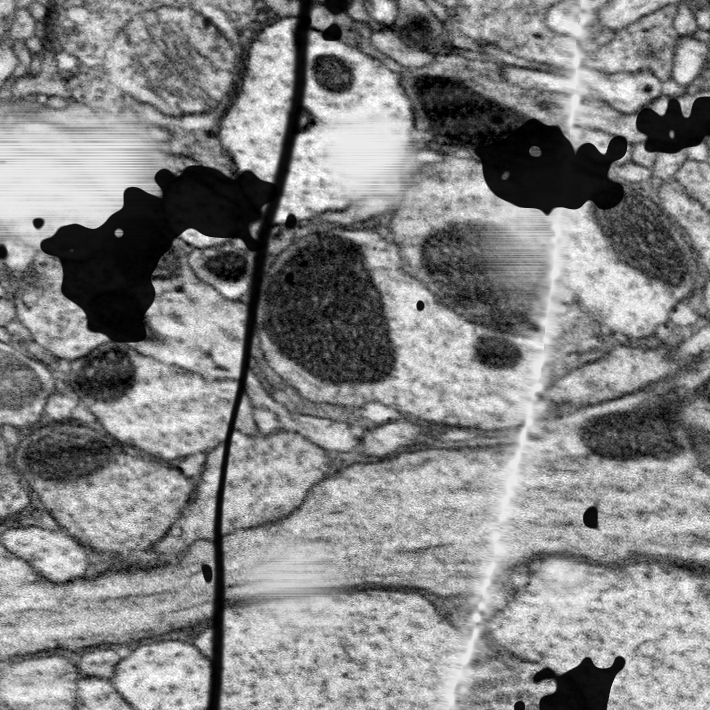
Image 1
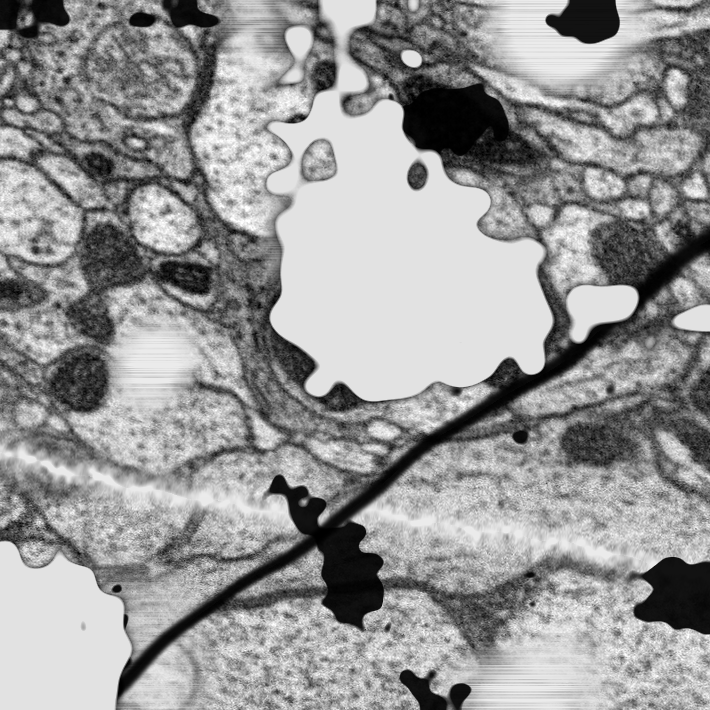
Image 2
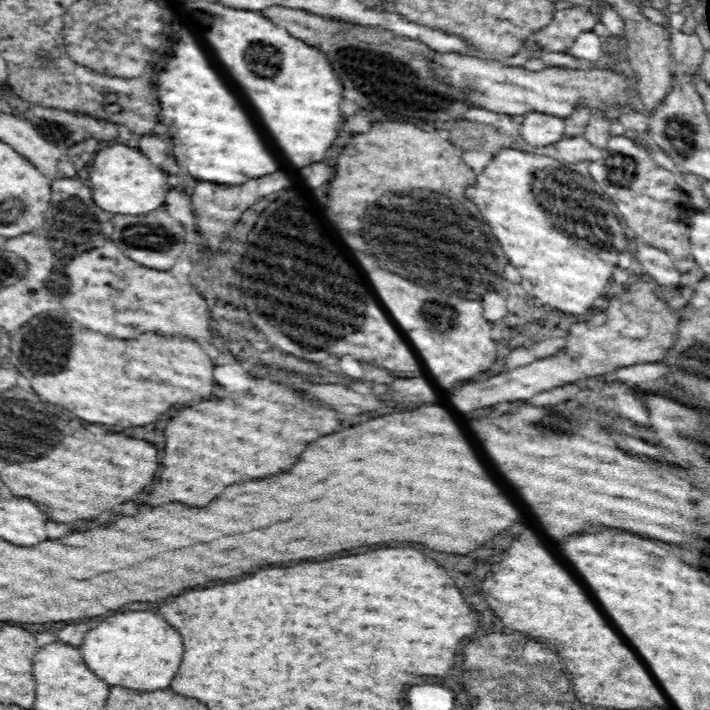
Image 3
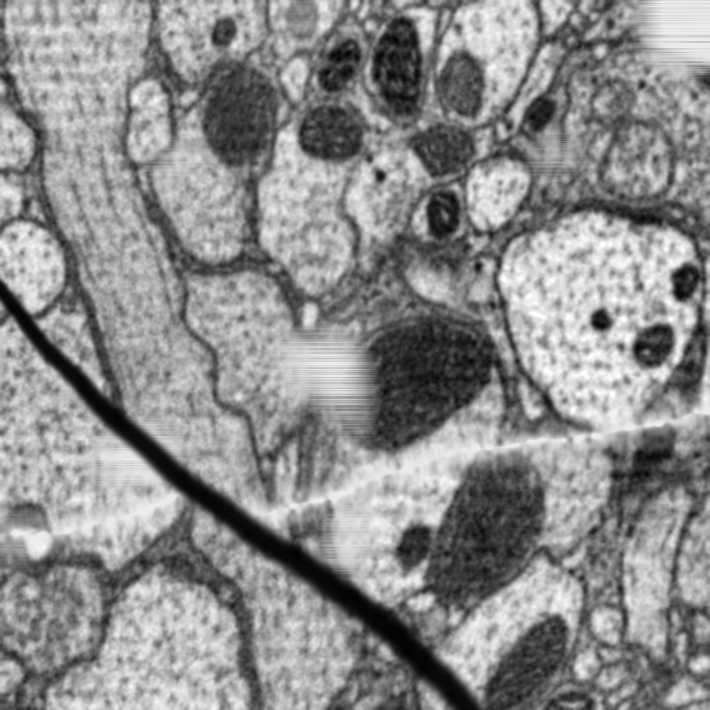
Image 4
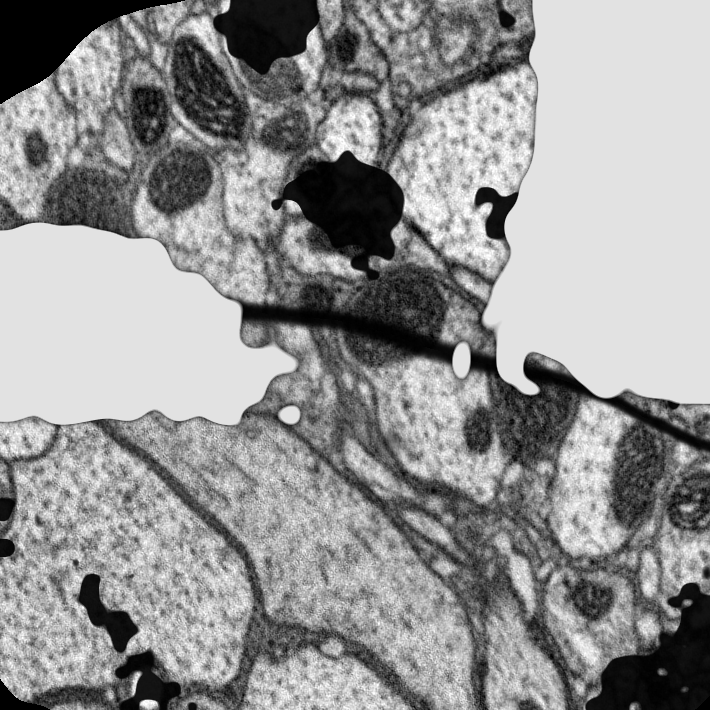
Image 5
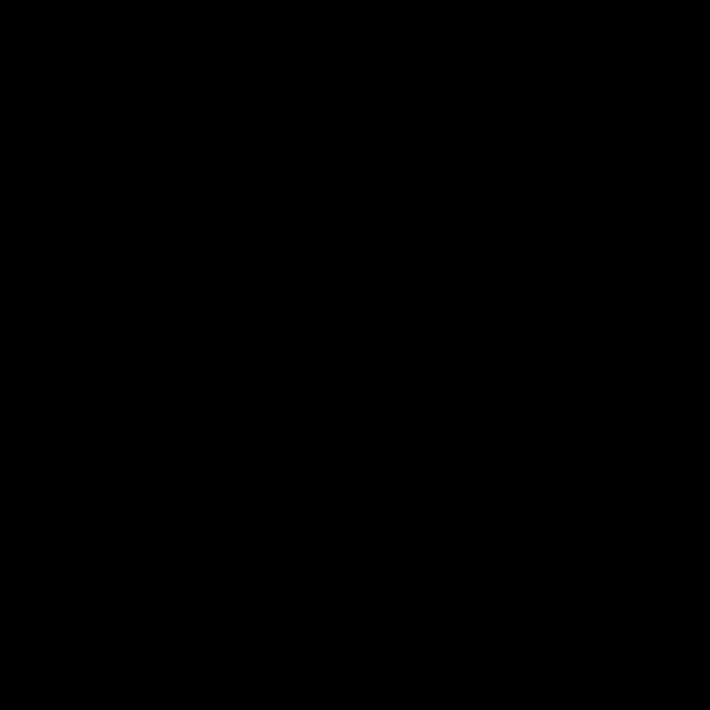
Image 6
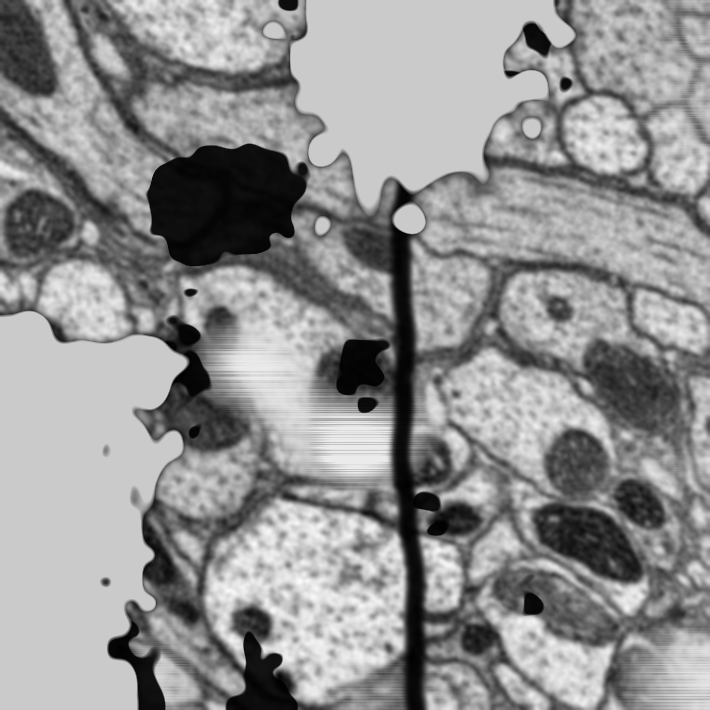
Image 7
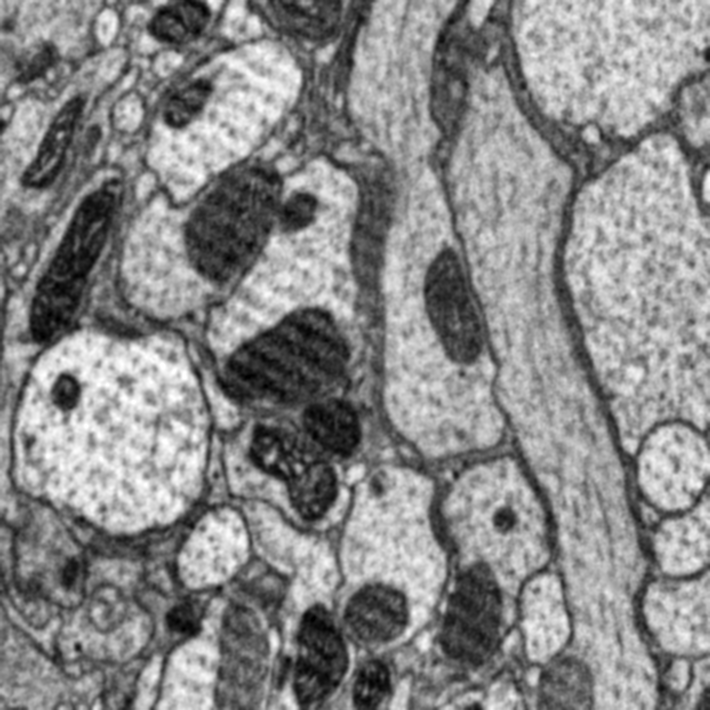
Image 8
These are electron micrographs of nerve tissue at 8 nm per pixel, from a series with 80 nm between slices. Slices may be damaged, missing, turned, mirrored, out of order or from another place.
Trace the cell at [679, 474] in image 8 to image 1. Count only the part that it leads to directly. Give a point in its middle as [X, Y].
[169, 681]

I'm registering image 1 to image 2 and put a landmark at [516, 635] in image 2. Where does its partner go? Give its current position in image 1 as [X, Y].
[521, 621]

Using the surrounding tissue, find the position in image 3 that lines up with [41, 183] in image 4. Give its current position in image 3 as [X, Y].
[58, 623]

